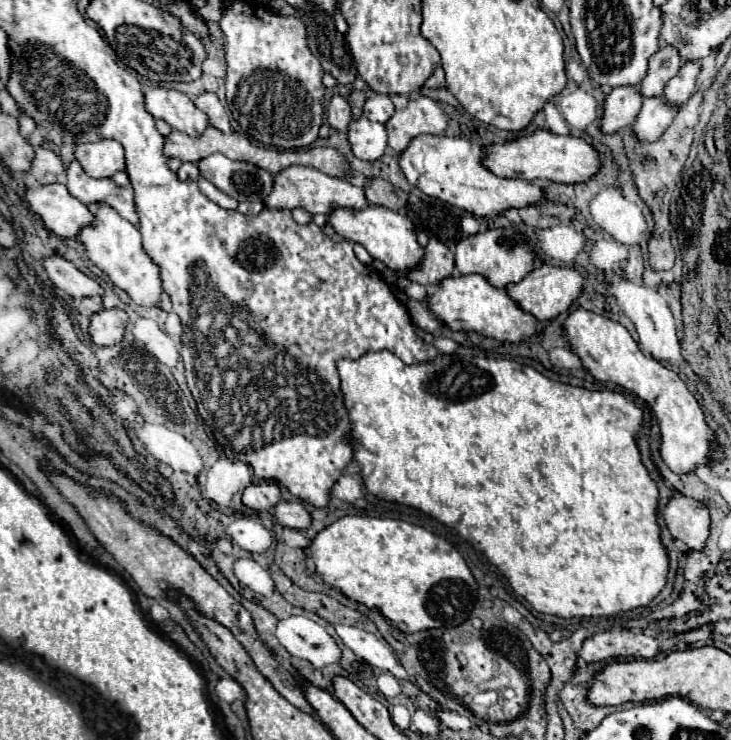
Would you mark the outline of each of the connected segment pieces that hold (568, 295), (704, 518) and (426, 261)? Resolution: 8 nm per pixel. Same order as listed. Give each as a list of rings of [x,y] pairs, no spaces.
[[[541,265],[539,269],[535,267],[529,275],[525,275],[519,283],[509,283],[505,287],[505,291],[523,311],[531,313],[537,321],[545,323],[545,321],[551,321],[553,317],[557,317],[559,313],[565,313],[573,305],[573,301],[583,291],[583,277],[573,267]]]
[[[675,493],[667,501],[667,505],[661,511],[661,515],[663,515],[663,519],[665,519],[669,531],[671,531],[671,535],[675,539],[681,539],[689,549],[703,549],[703,545],[707,541],[707,535],[709,535],[709,509],[703,503],[687,497],[687,495]]]
[[[429,239],[421,263],[415,269],[411,269],[407,277],[415,283],[429,287],[445,277],[451,277],[453,269],[455,269],[455,259],[449,247],[443,245],[439,239]]]

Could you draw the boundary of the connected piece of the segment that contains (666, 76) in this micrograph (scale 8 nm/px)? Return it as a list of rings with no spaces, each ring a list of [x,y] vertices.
[[[663,45],[651,59],[645,79],[639,85],[639,93],[643,97],[659,97],[663,95],[663,89],[671,77],[677,75],[681,67],[681,57],[675,47]]]

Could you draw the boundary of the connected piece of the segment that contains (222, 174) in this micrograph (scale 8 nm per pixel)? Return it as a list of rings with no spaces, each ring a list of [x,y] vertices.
[[[221,153],[197,161],[197,167],[201,167],[201,177],[237,201],[263,201],[273,187],[273,175],[269,171],[253,163],[231,161]]]

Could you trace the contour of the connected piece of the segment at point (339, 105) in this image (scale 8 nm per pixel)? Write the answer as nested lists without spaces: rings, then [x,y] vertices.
[[[333,95],[327,103],[327,117],[329,117],[329,125],[337,131],[347,131],[347,125],[351,121],[351,107],[347,103],[345,97],[341,95]]]

